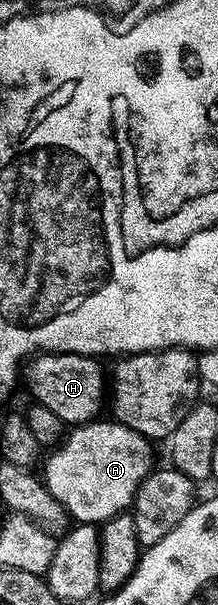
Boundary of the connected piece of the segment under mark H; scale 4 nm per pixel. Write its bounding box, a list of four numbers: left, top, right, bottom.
[21,352,109,426]

